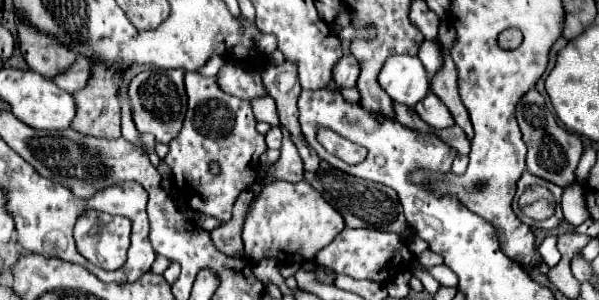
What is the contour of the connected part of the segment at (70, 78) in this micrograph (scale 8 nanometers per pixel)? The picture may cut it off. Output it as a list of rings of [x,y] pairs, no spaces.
[[[77,56],[77,60],[75,60],[65,72],[53,76],[53,82],[55,82],[59,88],[63,88],[65,92],[71,92],[71,94],[73,94],[73,92],[85,88],[87,78],[89,78],[89,72],[91,72],[89,68],[91,68],[89,60],[83,58],[83,56]]]

